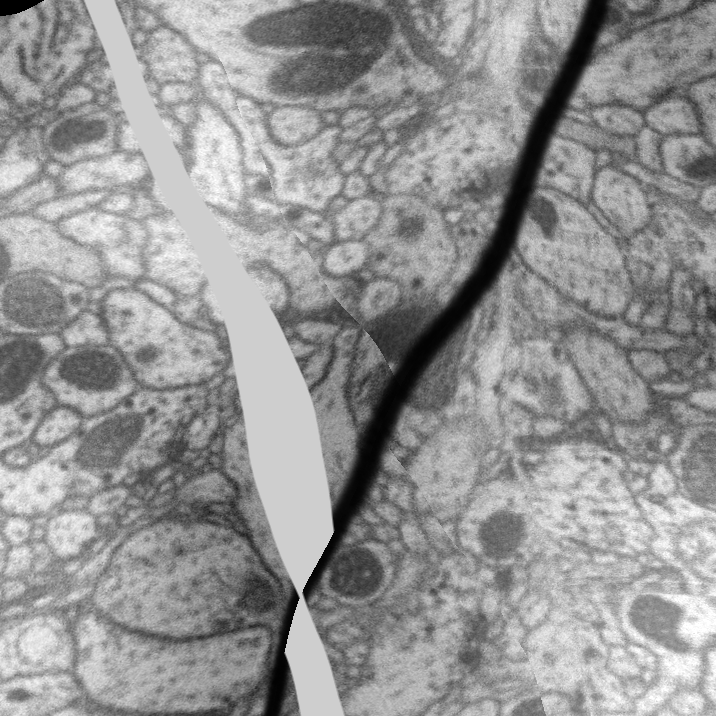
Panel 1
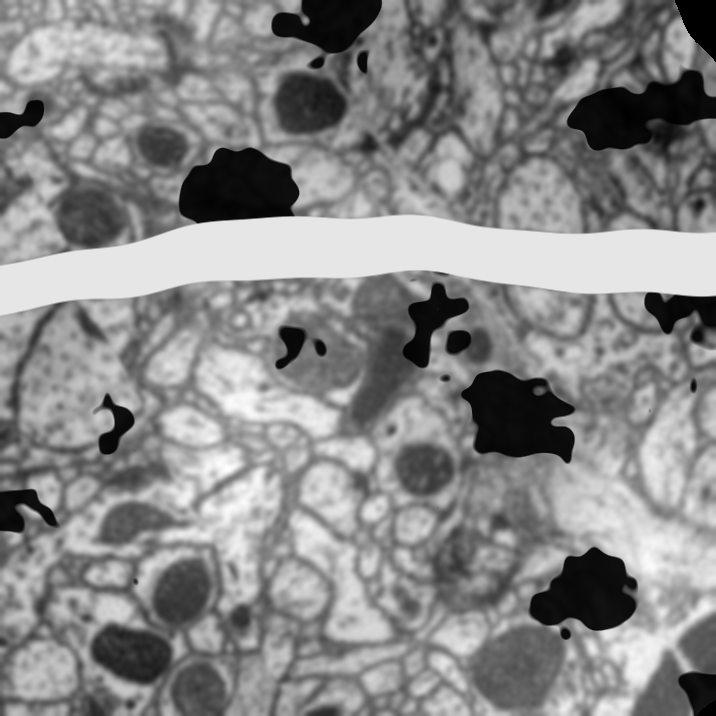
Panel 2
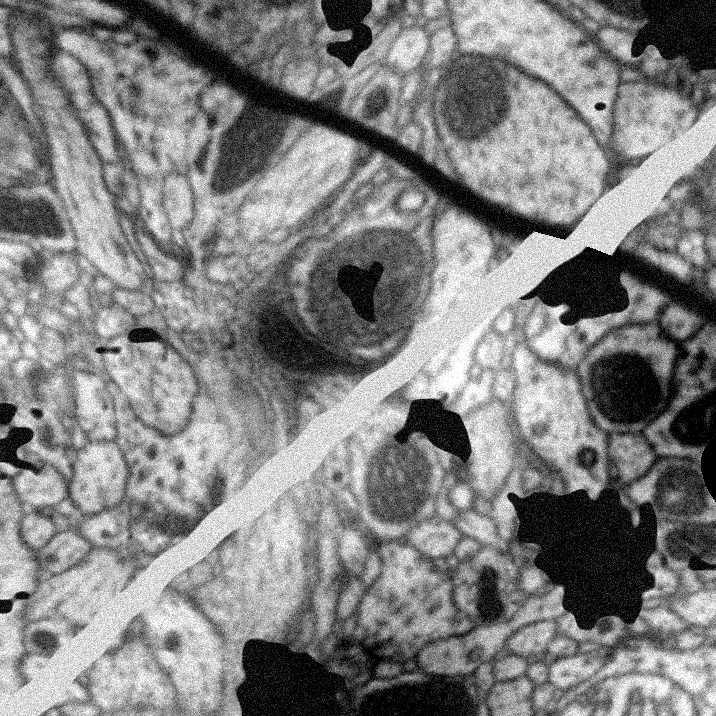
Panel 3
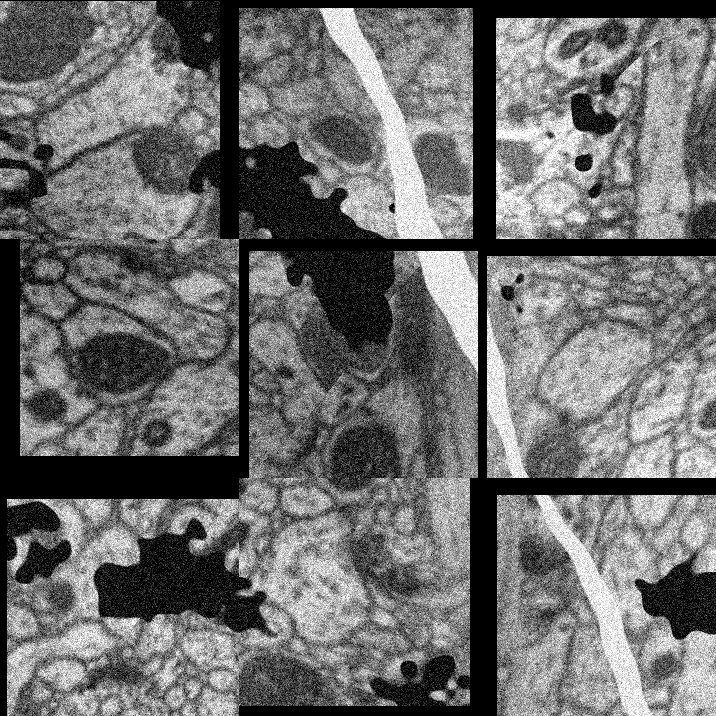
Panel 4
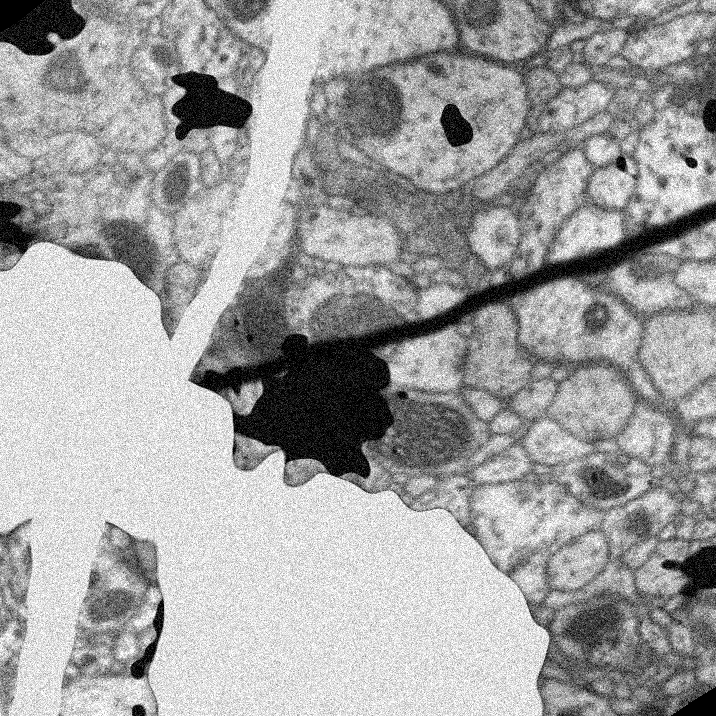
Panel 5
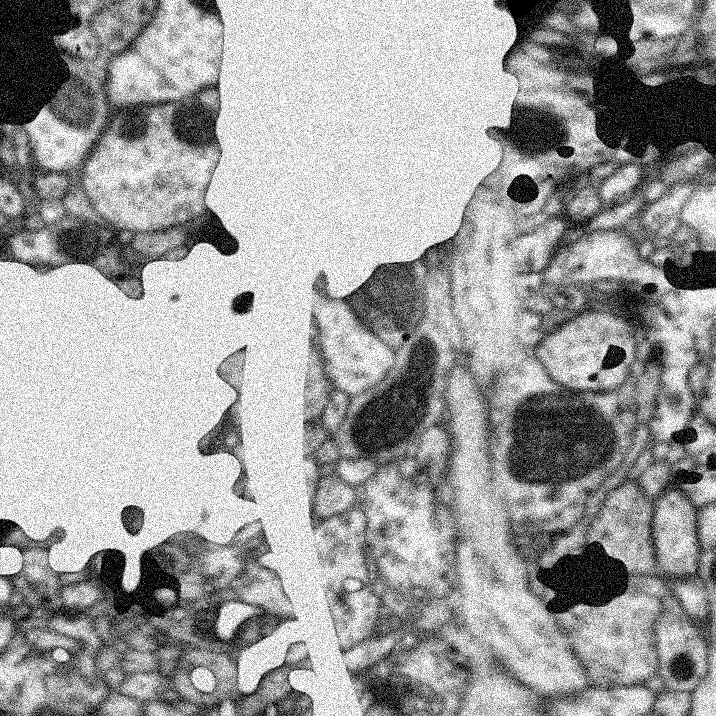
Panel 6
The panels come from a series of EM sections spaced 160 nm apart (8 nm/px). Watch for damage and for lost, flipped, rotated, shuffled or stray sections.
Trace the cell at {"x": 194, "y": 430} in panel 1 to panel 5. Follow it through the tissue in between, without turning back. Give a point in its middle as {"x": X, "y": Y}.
{"x": 494, "y": 237}

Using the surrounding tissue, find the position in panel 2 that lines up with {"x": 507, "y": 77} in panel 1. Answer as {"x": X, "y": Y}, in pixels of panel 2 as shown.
{"x": 618, "y": 509}

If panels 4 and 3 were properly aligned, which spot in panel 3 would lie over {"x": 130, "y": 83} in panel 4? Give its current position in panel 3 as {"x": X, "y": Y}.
{"x": 505, "y": 4}

